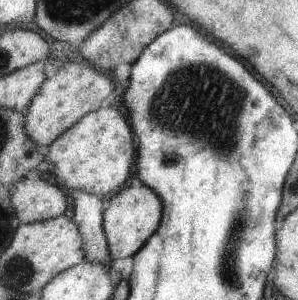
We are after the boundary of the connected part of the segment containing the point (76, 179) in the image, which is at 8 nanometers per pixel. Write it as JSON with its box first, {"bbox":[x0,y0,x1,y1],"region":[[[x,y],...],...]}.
{"bbox":[45,105,138,198],"region":[[[104,105],[79,119],[49,146],[45,167],[53,171],[67,191],[81,190],[104,198],[128,180],[132,163],[137,162],[138,140],[131,122],[122,113]]]}

